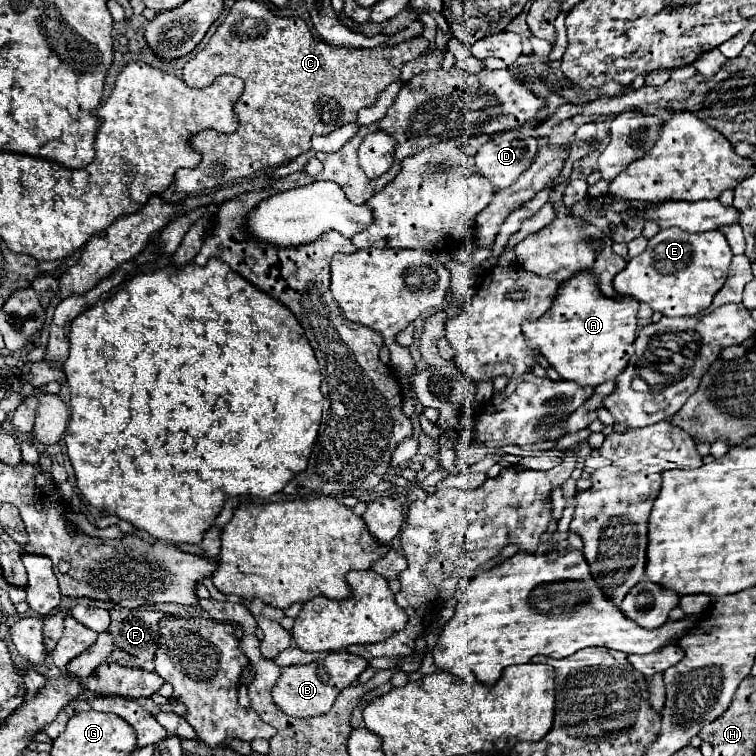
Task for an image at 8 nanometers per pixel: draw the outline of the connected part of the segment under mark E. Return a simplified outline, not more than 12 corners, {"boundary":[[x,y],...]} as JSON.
{"boundary":[[660,229],[614,277],[666,317],[696,315],[726,281],[722,231]]}

